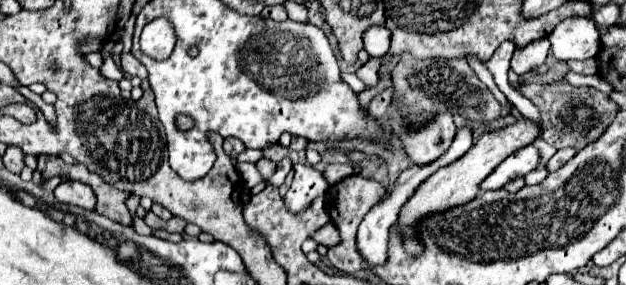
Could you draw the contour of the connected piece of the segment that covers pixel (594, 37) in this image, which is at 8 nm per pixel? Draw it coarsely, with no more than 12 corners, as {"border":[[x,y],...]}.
{"border":[[590,16],[566,18],[548,36],[556,60],[600,52]]}

